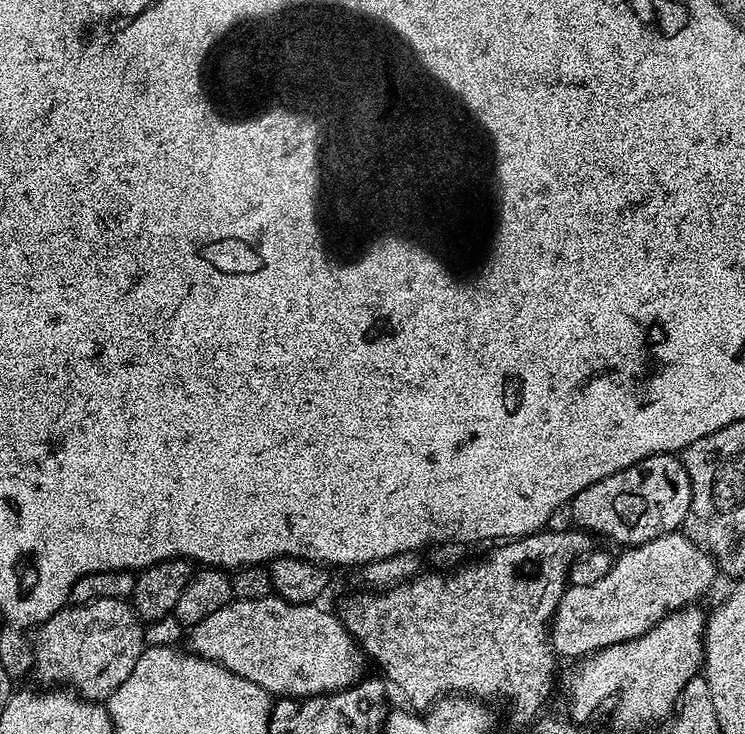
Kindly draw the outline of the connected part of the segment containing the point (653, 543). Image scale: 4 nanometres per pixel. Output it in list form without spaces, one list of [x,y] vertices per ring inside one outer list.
[[[682,532],[659,536],[657,539],[635,545],[623,552],[626,553],[615,559],[614,565],[604,577],[593,581],[592,584],[572,584],[565,587],[549,627],[549,640],[557,655],[579,658],[600,648],[608,648],[620,641],[638,637],[669,611],[691,605],[696,601],[694,599],[709,588],[715,576],[718,576],[718,569],[712,557],[706,555]]]

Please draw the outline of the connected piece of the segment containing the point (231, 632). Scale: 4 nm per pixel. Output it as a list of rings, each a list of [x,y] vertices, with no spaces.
[[[275,594],[261,600],[233,599],[222,610],[206,614],[187,632],[189,653],[220,664],[280,698],[339,692],[355,684],[361,675],[355,639],[339,615],[331,616],[316,604],[291,604]]]

